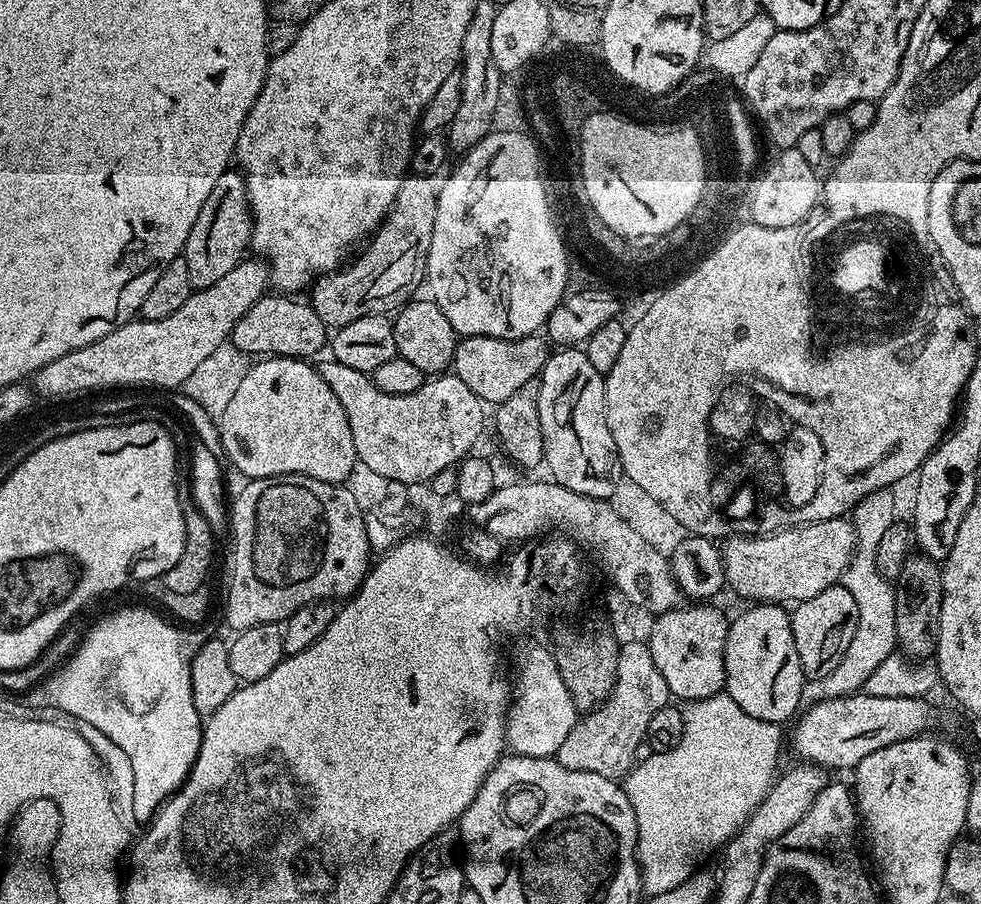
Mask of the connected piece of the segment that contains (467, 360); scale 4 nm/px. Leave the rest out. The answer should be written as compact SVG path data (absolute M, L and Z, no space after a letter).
M488 335L463 337L456 345L453 373L486 404L510 398L514 391L535 379L550 355L549 341L541 335L518 340L490 338Z

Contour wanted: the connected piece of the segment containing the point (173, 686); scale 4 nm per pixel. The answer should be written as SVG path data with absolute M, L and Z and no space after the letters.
M120 608L102 617L83 633L76 651L60 667L26 692L32 708L54 707L83 722L96 724L96 728L108 732L128 752L135 767L136 814L143 822L151 821L160 811L160 805L188 779L200 753L202 735L202 718L194 710L194 690L190 690L188 656L194 656L192 652L198 654L196 644L204 643L200 636L176 636L177 625L156 612L148 608Z

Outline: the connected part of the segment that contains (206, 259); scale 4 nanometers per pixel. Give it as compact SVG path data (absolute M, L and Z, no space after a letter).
M229 170L214 182L214 190L210 190L210 198L206 198L202 210L198 210L198 218L194 226L190 226L190 238L186 238L184 243L182 259L186 262L186 270L190 270L193 289L214 286L218 278L223 278L245 259L251 243L252 212L248 209L244 177L239 171Z

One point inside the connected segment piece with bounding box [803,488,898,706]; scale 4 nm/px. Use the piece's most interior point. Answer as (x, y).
(874, 640)

